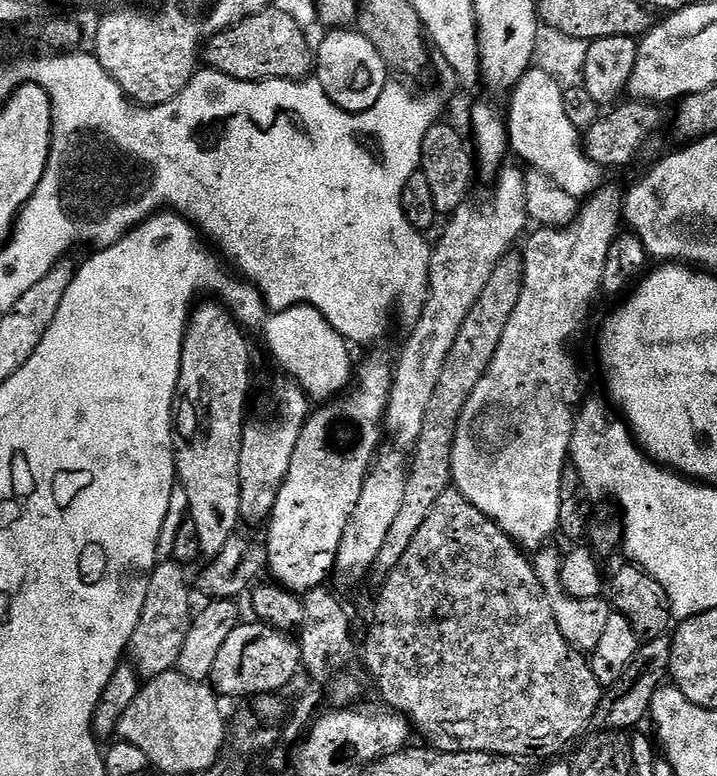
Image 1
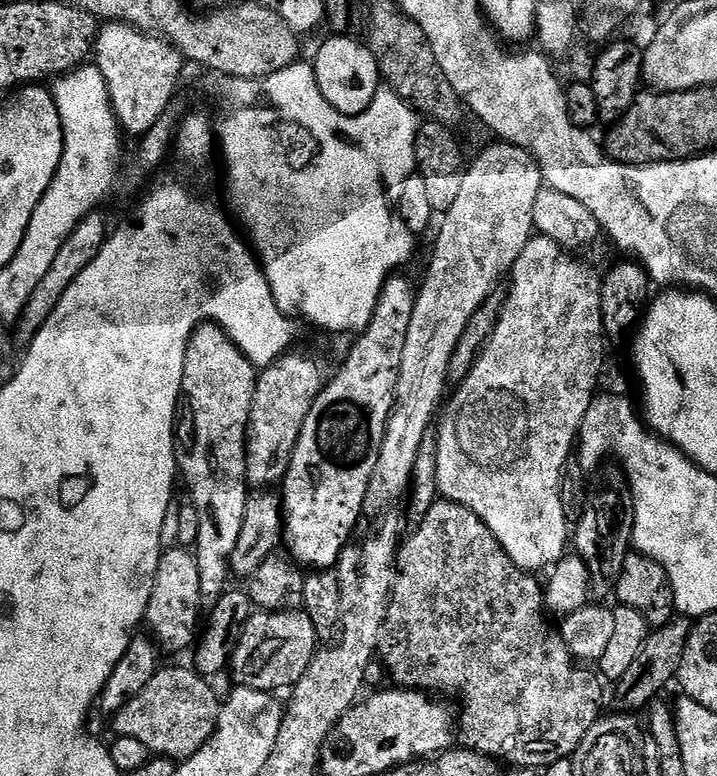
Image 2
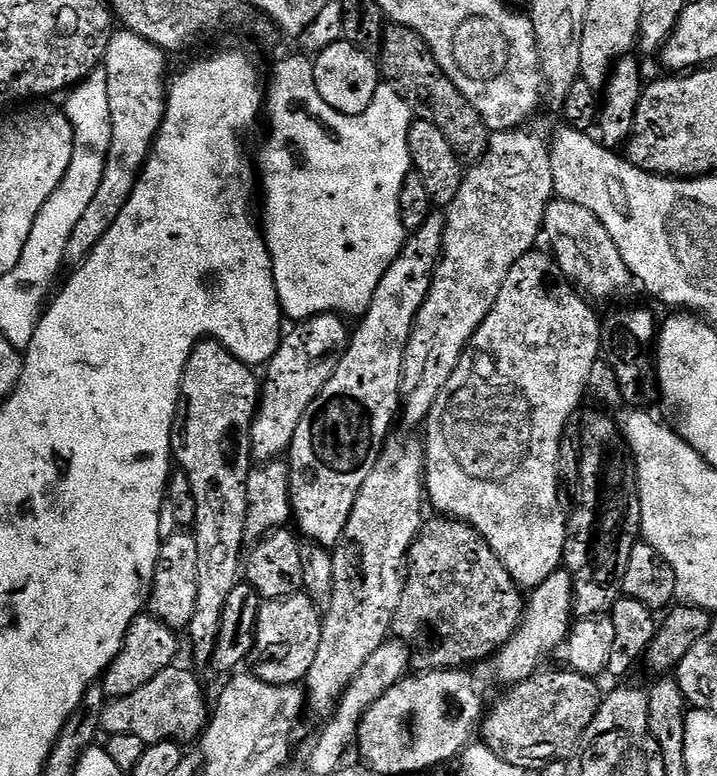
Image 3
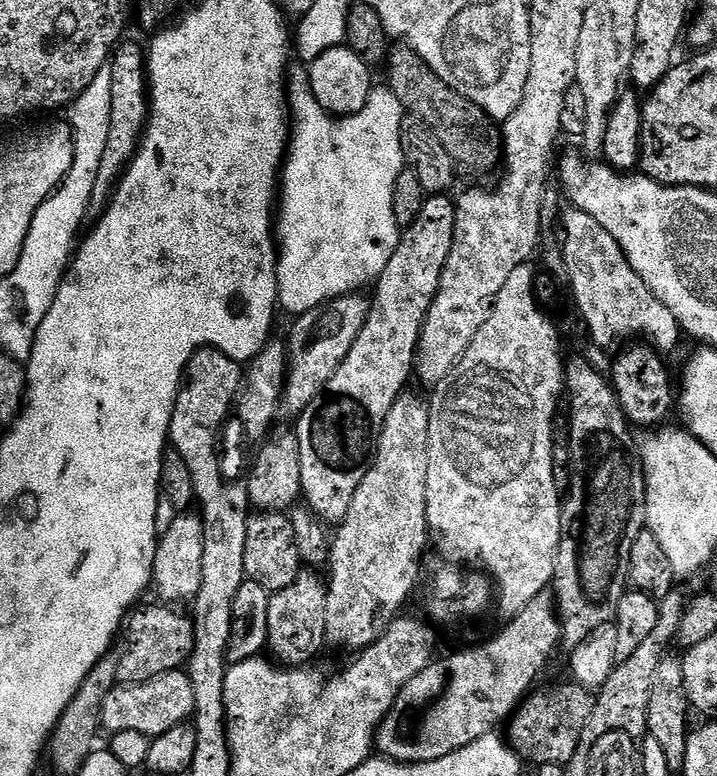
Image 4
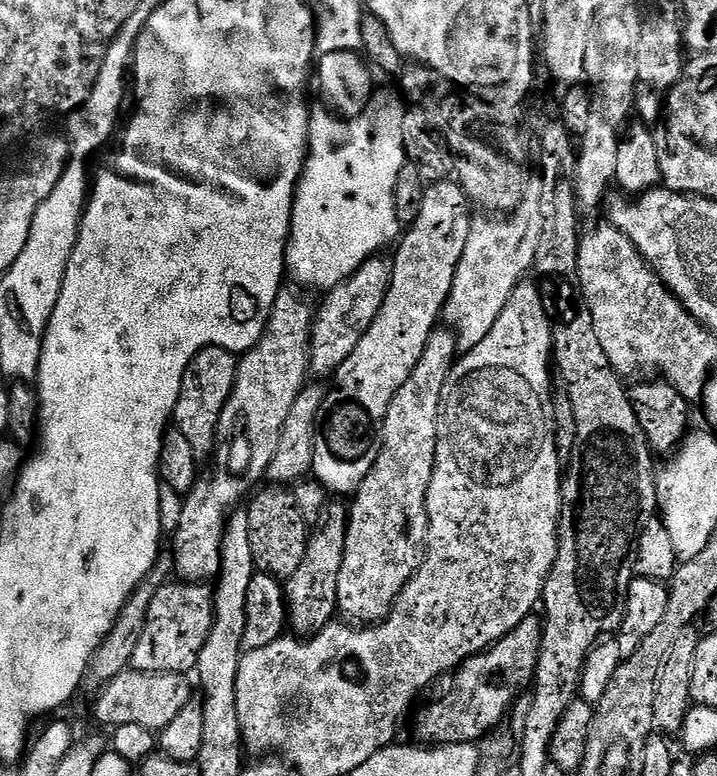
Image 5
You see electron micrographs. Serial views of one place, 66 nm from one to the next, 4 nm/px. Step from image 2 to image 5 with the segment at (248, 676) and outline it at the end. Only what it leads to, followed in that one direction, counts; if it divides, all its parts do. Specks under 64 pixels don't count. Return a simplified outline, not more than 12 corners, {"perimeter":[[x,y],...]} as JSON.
{"perimeter":[[329,503],[283,587],[300,638],[333,623],[348,521]]}

